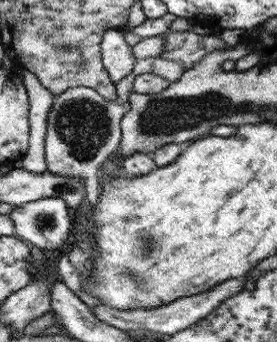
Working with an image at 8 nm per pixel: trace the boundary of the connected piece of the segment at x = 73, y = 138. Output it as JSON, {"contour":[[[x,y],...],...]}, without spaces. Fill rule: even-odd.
{"contour":[[[74,87],[65,91],[63,94],[54,96],[53,107],[47,117],[46,138],[44,145],[44,156],[48,171],[63,175],[64,177],[80,177],[87,190],[87,199],[93,207],[99,202],[101,185],[99,172],[102,171],[101,165],[120,149],[123,138],[123,128],[120,123],[123,121],[123,113],[131,109],[131,102],[120,103],[118,100],[108,100],[100,92],[90,87]]]}

